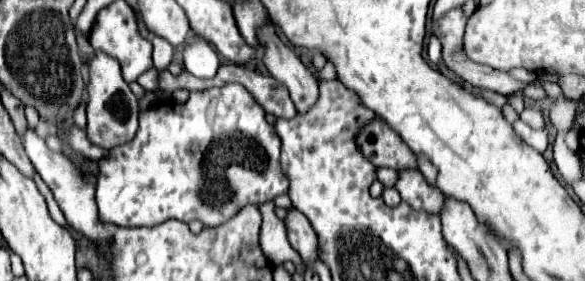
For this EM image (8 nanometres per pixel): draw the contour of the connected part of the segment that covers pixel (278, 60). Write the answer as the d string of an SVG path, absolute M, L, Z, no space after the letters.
M271 20L259 28L257 42L263 46L263 64L269 74L291 92L291 100L297 112L307 112L319 98L319 84L315 74L307 70L297 54L279 40Z

